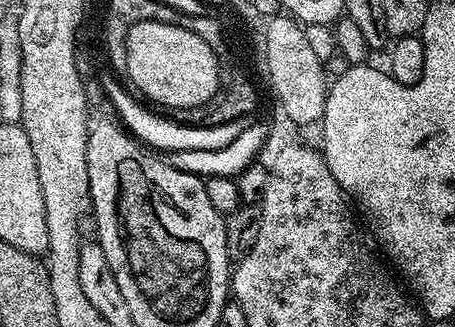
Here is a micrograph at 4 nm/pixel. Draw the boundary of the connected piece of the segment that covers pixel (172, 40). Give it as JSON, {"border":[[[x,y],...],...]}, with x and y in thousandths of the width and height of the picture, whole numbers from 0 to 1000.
{"border":[[[345,61],[310,64],[290,70],[281,89],[281,211],[277,239],[288,239],[286,263],[316,306],[334,303],[338,324],[349,333],[369,327],[378,343],[389,333],[435,333],[462,318],[486,263],[486,229],[481,242],[484,171],[473,165],[459,138],[442,125],[440,113],[420,101],[415,89],[396,83],[391,67],[349,70]]]}

